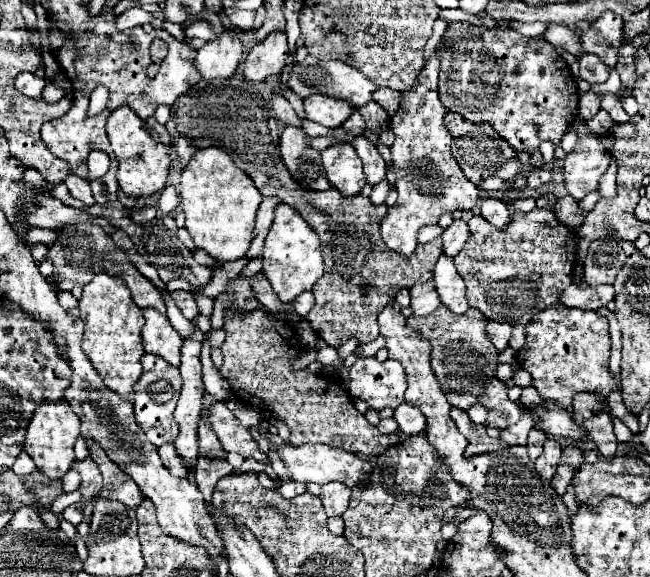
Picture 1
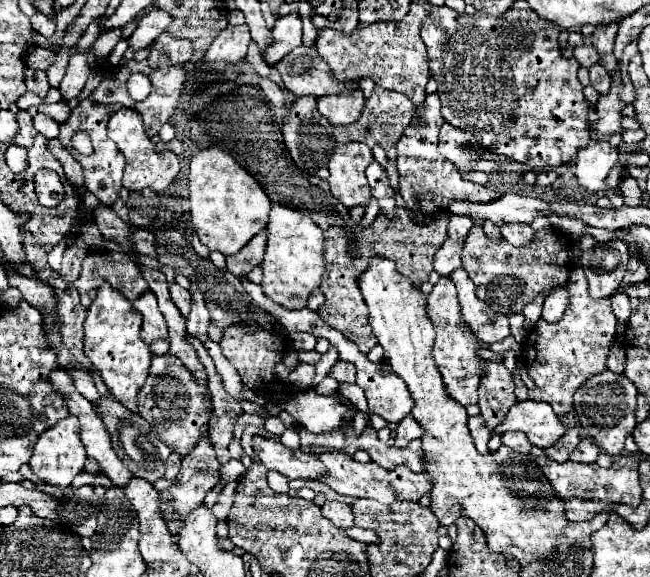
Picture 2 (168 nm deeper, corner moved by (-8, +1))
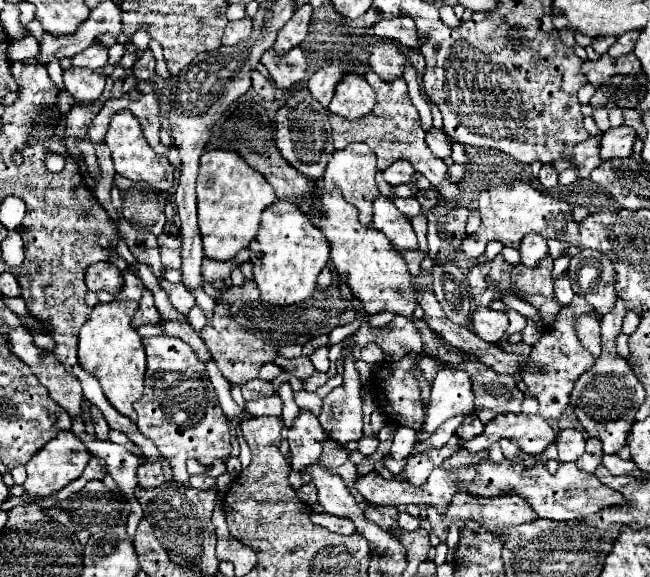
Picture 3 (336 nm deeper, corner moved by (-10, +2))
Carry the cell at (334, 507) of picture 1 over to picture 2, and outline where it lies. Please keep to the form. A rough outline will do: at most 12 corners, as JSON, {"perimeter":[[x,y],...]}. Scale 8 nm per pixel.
{"perimeter":[[326,501],[322,515],[338,529],[354,527],[352,507]]}

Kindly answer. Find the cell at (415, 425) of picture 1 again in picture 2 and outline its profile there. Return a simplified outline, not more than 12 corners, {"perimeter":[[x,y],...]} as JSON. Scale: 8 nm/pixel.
{"perimeter":[[406,417],[396,429],[394,447],[406,447],[422,437],[414,417]]}

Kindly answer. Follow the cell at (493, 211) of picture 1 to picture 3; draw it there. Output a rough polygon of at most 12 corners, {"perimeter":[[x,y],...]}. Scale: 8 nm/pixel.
{"perimeter":[[532,232],[522,238],[518,252],[526,266],[548,254],[548,244]]}

